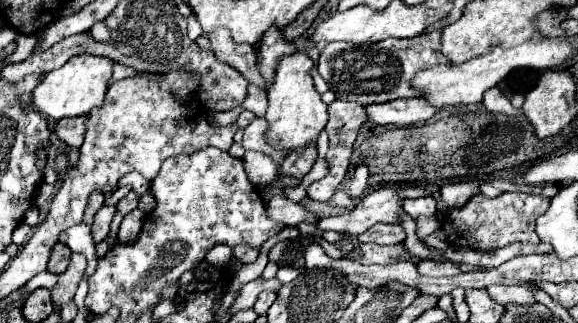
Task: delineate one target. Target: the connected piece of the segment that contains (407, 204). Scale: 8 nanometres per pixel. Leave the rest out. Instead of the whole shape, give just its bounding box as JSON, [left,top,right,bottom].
[404,195,436,219]

